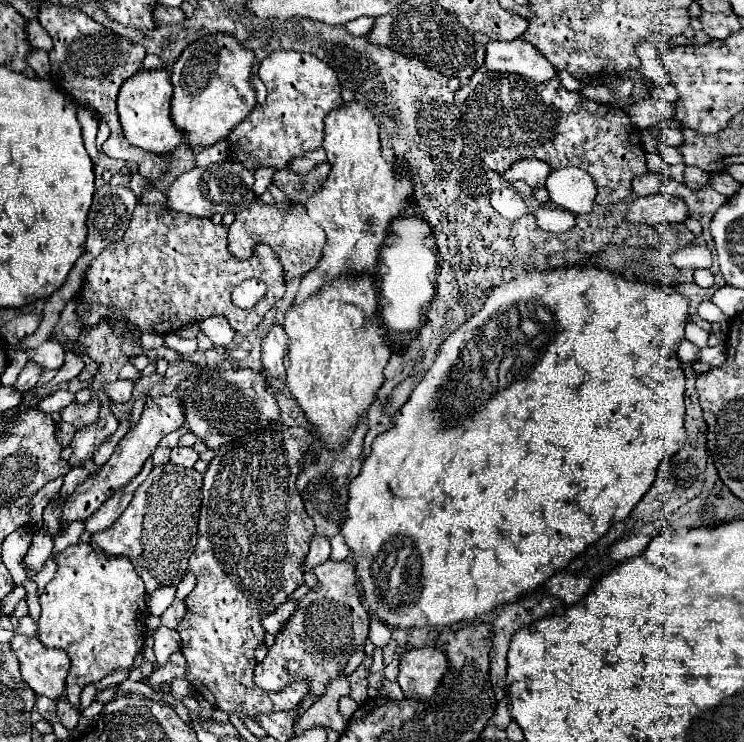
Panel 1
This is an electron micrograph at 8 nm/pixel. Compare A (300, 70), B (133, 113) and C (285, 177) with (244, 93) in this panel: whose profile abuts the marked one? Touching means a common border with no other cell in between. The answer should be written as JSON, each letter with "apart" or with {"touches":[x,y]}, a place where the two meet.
{"A":{"touches":[242,119]},"B":{"touches":[170,107]},"C":"apart"}

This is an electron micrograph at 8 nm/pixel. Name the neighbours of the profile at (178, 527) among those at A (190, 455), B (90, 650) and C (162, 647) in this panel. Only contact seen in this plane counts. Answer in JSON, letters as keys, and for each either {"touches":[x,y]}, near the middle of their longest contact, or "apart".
{"A":{"touches":[181,466]},"B":{"touches":[125,557]},"C":"apart"}

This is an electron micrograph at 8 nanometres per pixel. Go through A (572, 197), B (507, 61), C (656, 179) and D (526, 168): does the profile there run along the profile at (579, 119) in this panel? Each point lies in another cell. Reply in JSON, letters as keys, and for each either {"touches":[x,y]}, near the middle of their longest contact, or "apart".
{"A":{"touches":[587,173]},"B":{"touches":[519,75]},"C":{"touches":[634,179]},"D":{"touches":[530,158]}}

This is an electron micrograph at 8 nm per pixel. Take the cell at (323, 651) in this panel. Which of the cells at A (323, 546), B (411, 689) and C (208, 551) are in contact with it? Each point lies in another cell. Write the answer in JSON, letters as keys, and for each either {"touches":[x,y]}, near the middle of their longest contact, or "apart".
{"A":{"touches":[319,564]},"B":"apart","C":{"touches":[282,689]}}

